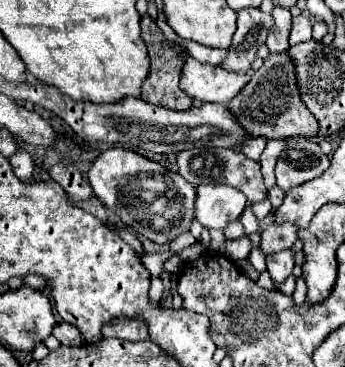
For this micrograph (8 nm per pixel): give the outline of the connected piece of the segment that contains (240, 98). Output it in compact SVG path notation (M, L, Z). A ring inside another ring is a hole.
M286 53L268 55L264 65L252 73L248 85L228 103L228 111L236 115L236 121L248 135L266 139L288 139L288 137L314 137L318 133L318 121L300 101L296 87L294 65Z

